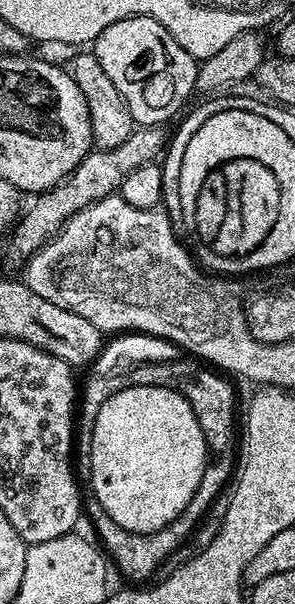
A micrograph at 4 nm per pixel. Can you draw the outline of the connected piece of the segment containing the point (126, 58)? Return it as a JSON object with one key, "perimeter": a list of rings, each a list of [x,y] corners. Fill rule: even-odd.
{"perimeter":[[[133,16],[112,22],[112,26],[108,26],[92,41],[92,51],[100,66],[104,66],[104,74],[116,82],[116,90],[120,90],[135,125],[169,125],[169,120],[173,121],[187,107],[186,99],[195,95],[194,83],[198,77],[199,61],[194,60],[192,54],[188,54],[188,50],[184,50],[184,46],[180,46],[180,42],[176,42],[176,38],[172,38],[172,34],[168,34],[168,30],[164,30],[164,26],[160,26],[160,22],[151,16]]]}

